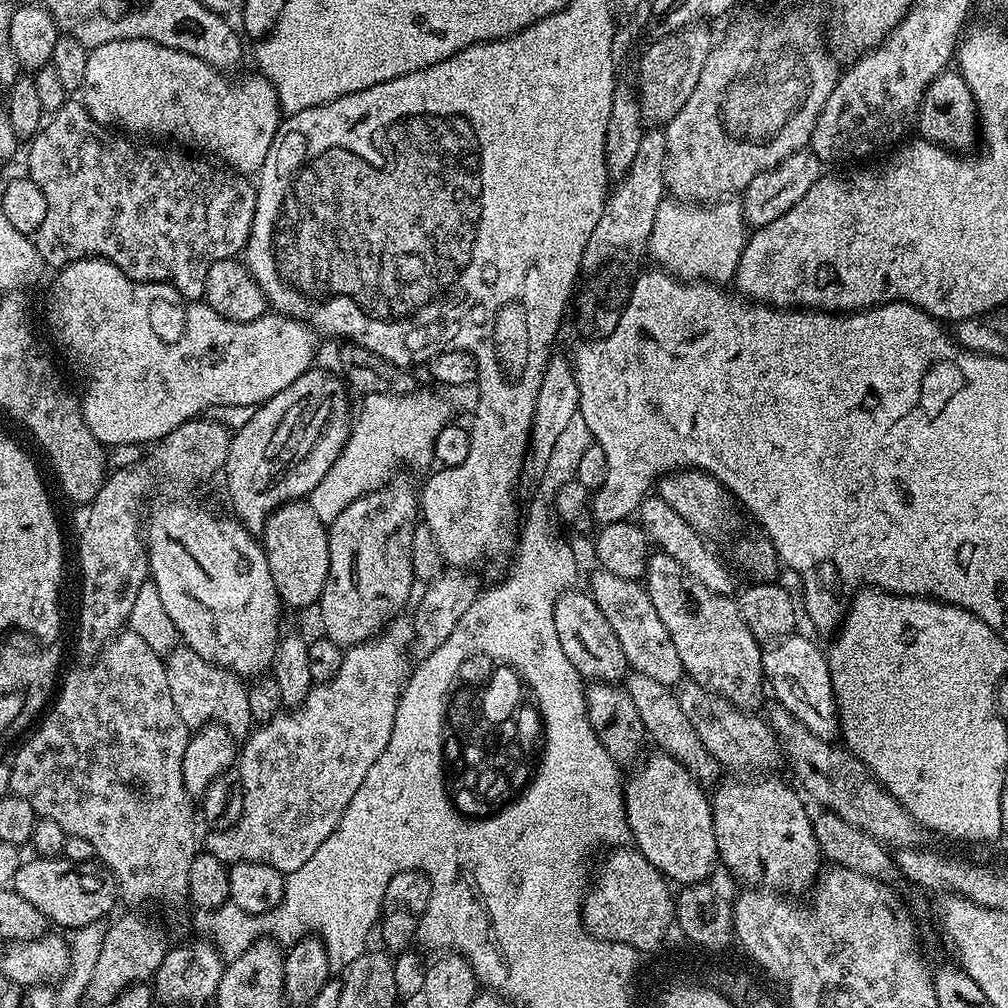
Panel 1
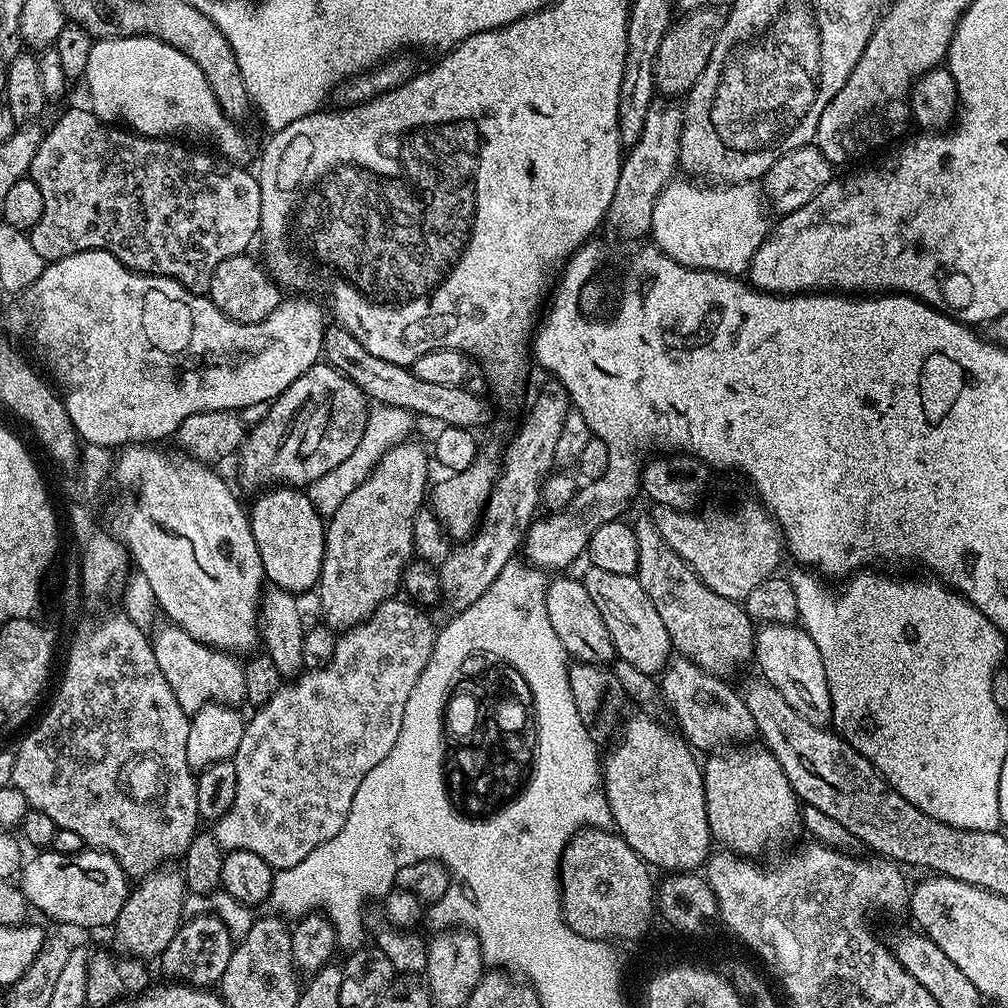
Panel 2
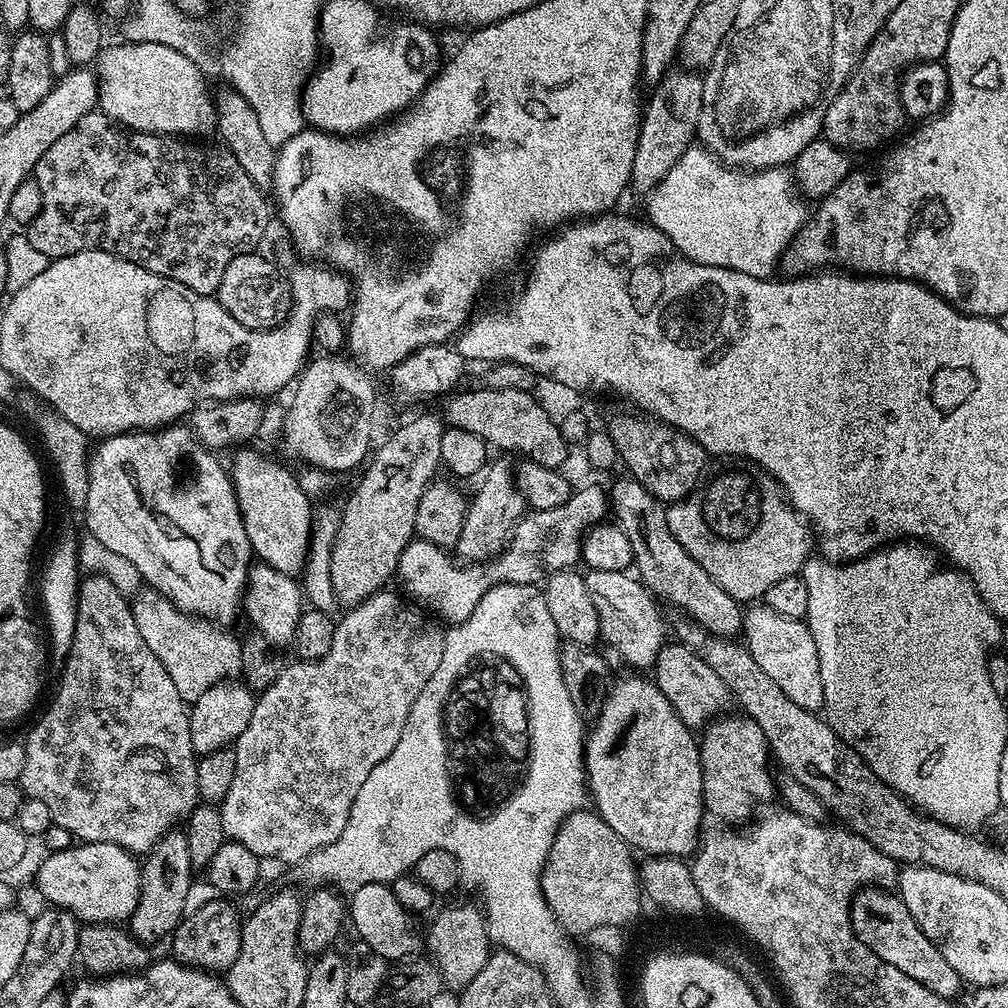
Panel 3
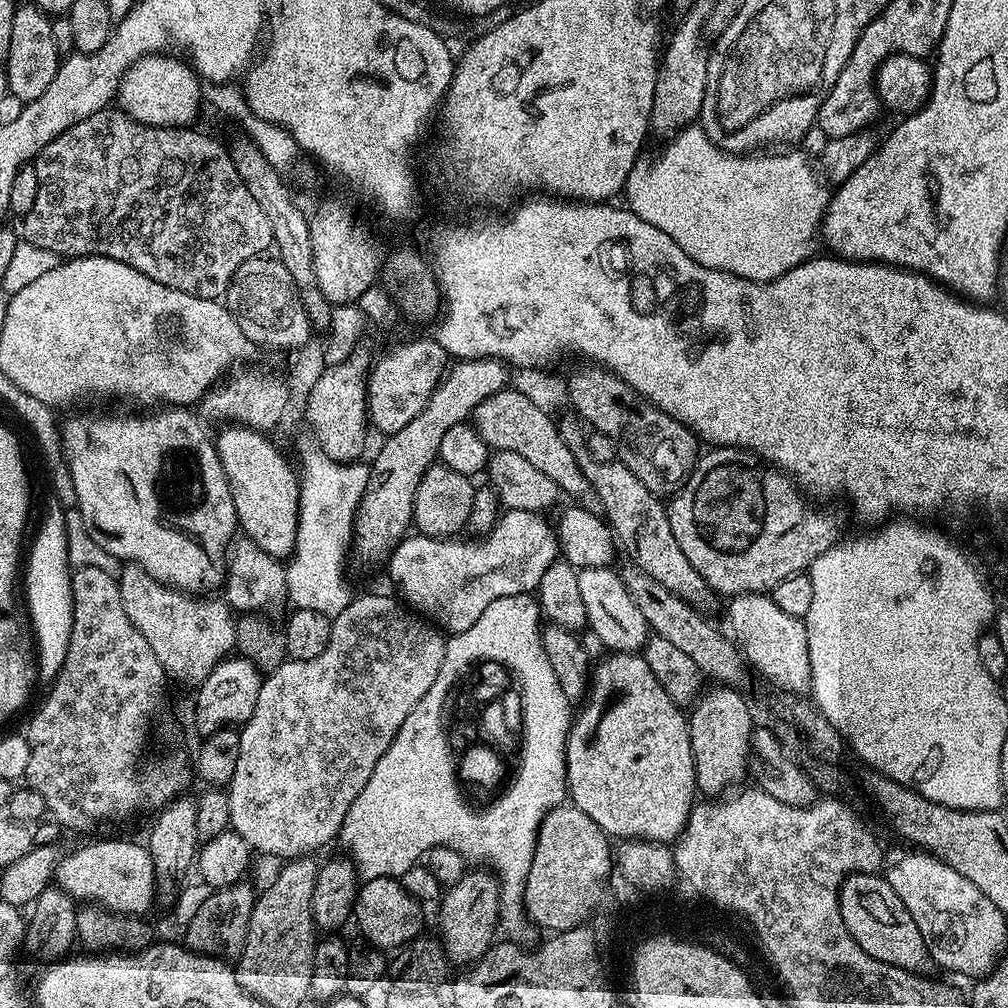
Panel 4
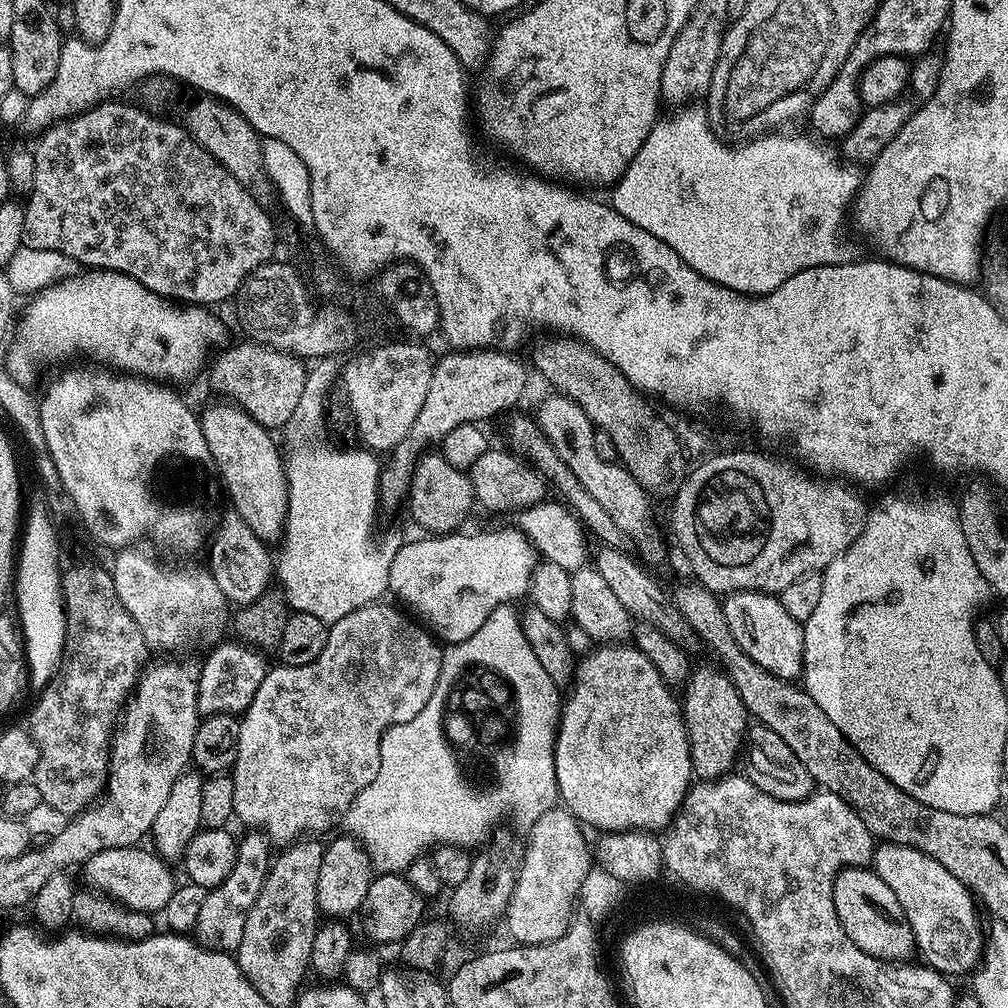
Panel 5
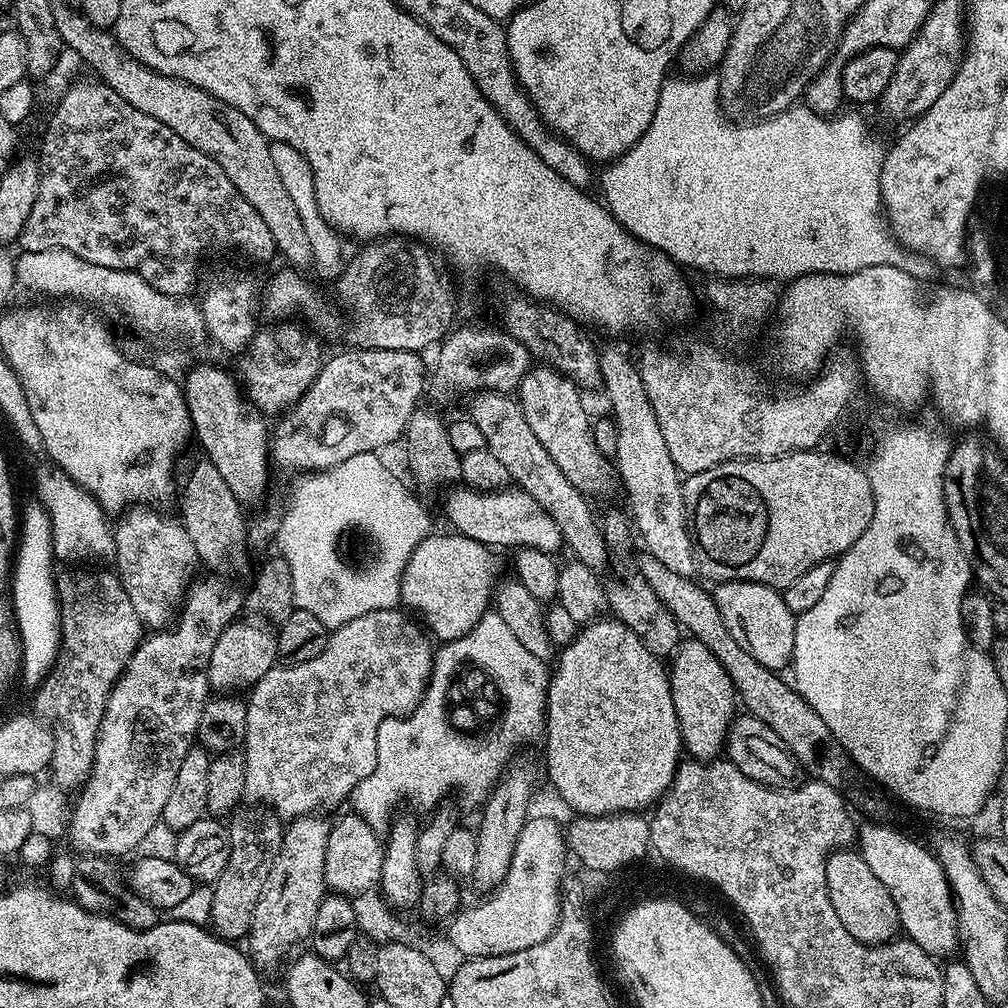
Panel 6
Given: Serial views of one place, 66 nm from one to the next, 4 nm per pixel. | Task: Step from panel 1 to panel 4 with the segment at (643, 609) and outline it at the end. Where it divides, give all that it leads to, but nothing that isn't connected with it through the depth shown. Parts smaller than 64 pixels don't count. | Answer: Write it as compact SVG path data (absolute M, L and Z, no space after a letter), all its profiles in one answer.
M611 567L581 568L578 571L578 590L582 594L582 606L586 606L587 627L602 638L605 649L612 652L639 653L648 640L650 629L642 610L634 606L634 598L626 590L621 573Z

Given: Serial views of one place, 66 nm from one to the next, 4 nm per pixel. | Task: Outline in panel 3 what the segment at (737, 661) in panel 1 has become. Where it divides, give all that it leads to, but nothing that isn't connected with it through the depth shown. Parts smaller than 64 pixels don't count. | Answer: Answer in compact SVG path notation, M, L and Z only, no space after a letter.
M623 479L610 488L610 512L626 538L630 538L634 572L640 583L657 601L665 600L672 608L684 608L683 615L687 619L713 636L735 637L742 628L741 601L726 594L726 590L722 590L722 586L718 586L718 582L682 550L682 542L670 534L665 505L655 500L638 481Z

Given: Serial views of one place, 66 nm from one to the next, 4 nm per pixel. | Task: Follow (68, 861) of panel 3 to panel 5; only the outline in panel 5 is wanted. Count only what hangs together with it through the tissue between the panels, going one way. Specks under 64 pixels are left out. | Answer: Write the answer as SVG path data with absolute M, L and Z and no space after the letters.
M144 846L134 848L115 848L114 850L102 850L85 860L82 871L89 885L124 904L128 908L134 908L139 912L153 914L163 913L166 902L174 894L178 886L178 880L172 877L169 861L155 851L147 852Z

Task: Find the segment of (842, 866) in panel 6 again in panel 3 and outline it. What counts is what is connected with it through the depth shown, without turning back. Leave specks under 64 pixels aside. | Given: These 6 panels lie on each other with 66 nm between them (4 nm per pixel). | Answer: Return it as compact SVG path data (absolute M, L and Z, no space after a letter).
M871 887L861 888L855 896L852 897L852 929L858 939L882 962L894 966L894 970L902 970L906 978L914 978L914 982L922 982L926 990L934 990L947 1000L956 1000L959 997L962 981L958 970L946 962L946 958L938 951L938 946L922 934L918 922L906 910L906 906L900 901L899 895L895 891L885 890L883 888Z

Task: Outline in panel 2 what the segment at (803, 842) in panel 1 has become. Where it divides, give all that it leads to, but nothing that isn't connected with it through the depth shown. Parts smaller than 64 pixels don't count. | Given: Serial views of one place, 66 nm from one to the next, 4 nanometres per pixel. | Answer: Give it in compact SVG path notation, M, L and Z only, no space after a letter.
M756 742L725 747L703 761L702 771L706 818L712 839L721 849L760 858L763 852L786 843L796 828L798 832L802 824L801 801L769 748Z

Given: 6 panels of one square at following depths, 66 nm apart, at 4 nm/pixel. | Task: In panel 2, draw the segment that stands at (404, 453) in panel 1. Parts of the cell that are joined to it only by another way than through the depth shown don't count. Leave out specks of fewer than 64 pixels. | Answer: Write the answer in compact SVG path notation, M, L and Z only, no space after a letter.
M376 406L368 413L368 421L365 422L365 432L362 434L362 440L354 449L354 454L342 462L341 465L334 466L330 474L322 474L322 478L315 480L313 484L307 485L306 491L314 510L318 510L321 516L327 518L346 502L346 497L362 482L366 482L368 475L374 470L374 466L395 444L399 444L411 437L412 421L414 416L404 408L392 408L385 406Z

